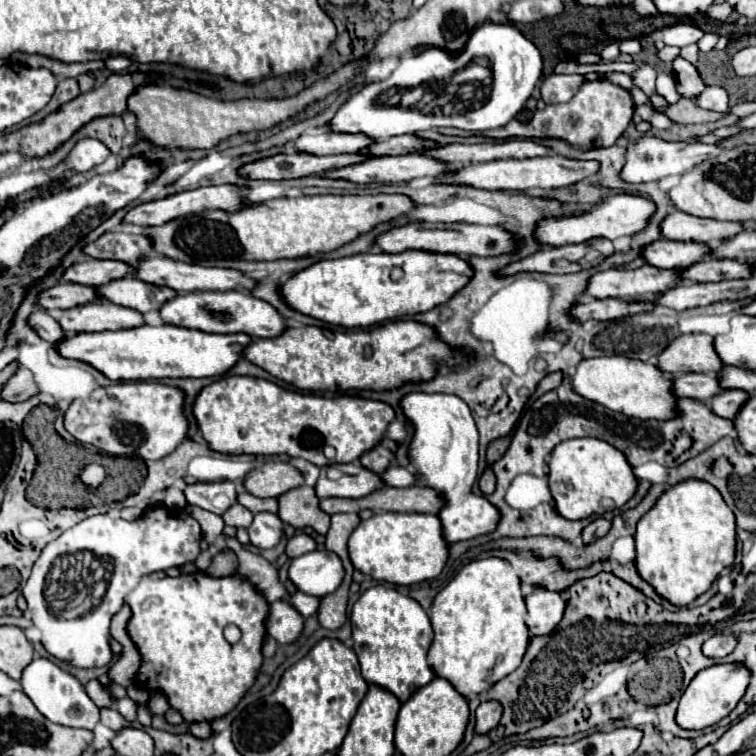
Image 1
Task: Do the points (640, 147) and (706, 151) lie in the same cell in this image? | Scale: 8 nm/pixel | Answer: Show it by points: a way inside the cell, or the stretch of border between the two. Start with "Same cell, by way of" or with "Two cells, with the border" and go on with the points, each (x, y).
Same cell, by way of (671, 152)

